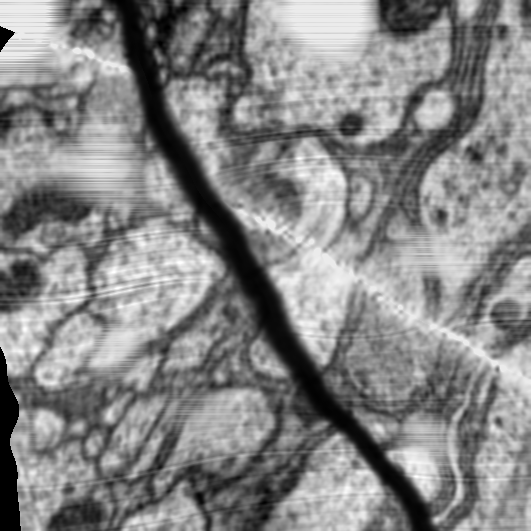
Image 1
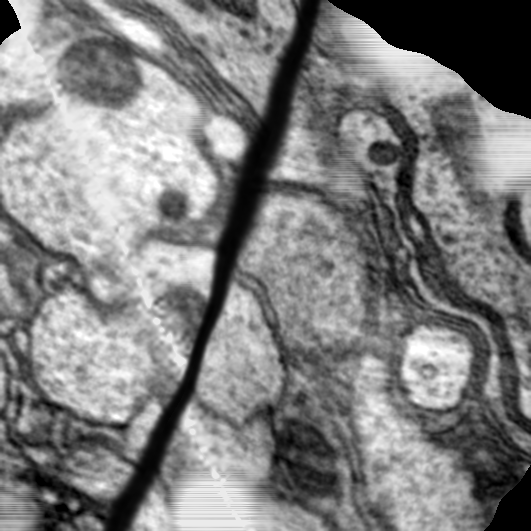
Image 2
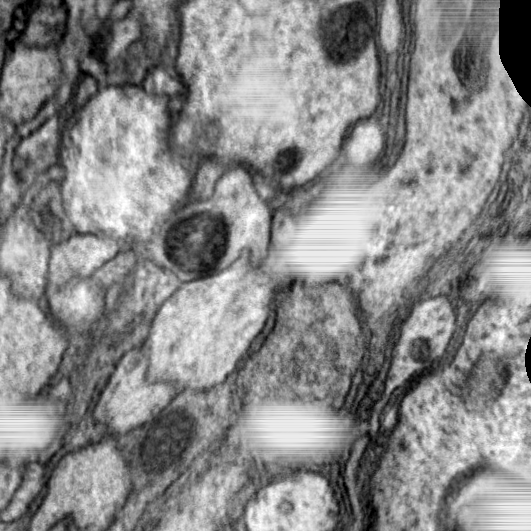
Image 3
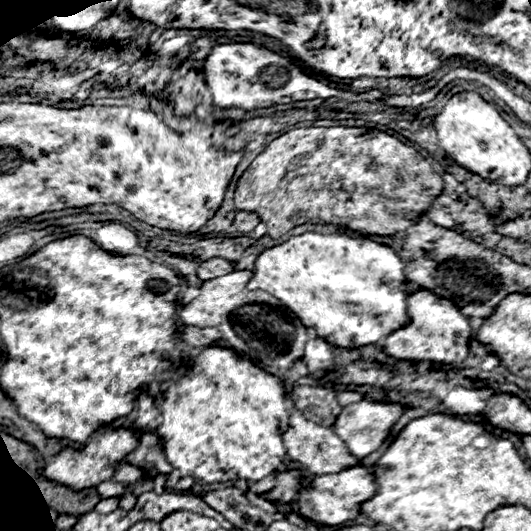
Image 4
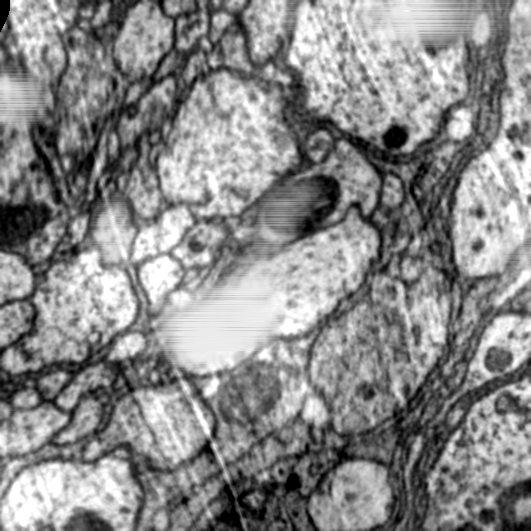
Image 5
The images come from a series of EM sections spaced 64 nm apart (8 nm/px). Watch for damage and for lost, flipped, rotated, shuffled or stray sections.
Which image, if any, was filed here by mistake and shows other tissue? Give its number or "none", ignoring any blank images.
none

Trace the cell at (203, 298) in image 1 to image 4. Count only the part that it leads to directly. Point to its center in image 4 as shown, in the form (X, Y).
(438, 485)

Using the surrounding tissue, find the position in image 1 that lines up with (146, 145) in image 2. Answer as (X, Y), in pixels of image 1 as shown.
(379, 70)

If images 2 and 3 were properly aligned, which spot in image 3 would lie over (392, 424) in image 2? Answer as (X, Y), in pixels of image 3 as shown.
(220, 497)

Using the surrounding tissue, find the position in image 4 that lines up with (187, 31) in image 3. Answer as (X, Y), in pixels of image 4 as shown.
(96, 422)

